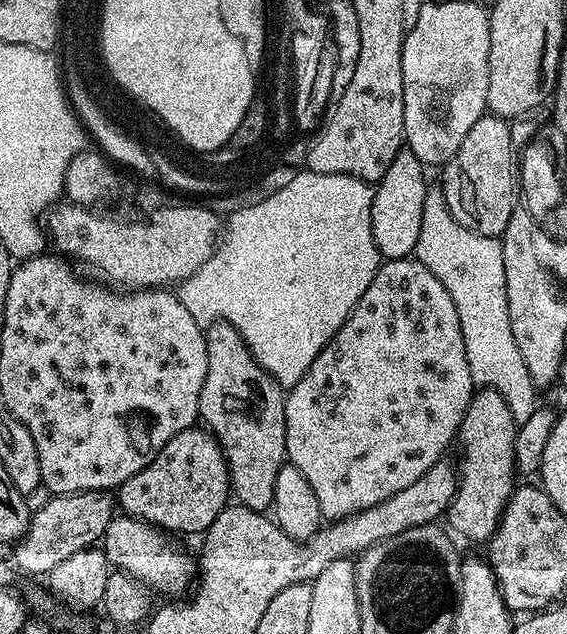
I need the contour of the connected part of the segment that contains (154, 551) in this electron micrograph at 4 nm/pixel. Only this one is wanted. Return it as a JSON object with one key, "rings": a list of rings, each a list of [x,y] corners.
{"rings":[[[120,514],[112,519],[101,540],[101,549],[107,555],[107,562],[116,572],[131,575],[139,580],[144,587],[152,592],[167,595],[163,597],[175,597],[178,591],[186,592],[193,579],[193,559],[186,555],[168,532],[158,528],[154,523],[145,523],[142,519],[132,519],[130,515]]]}

